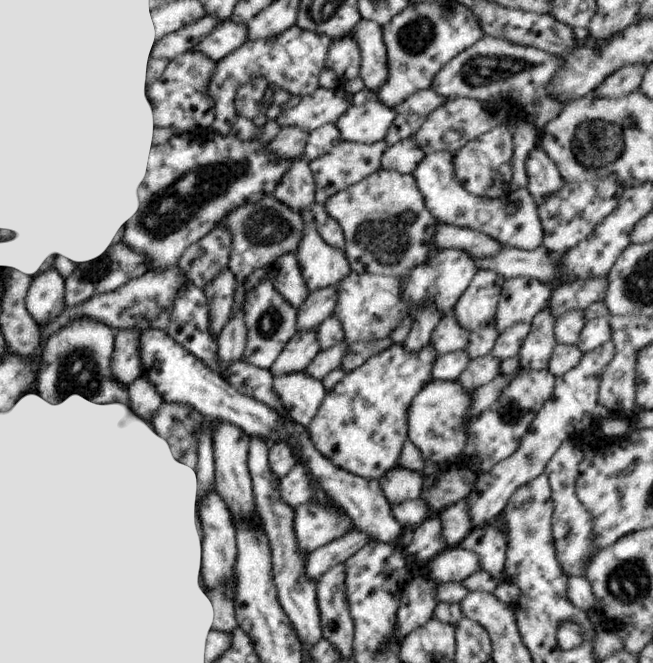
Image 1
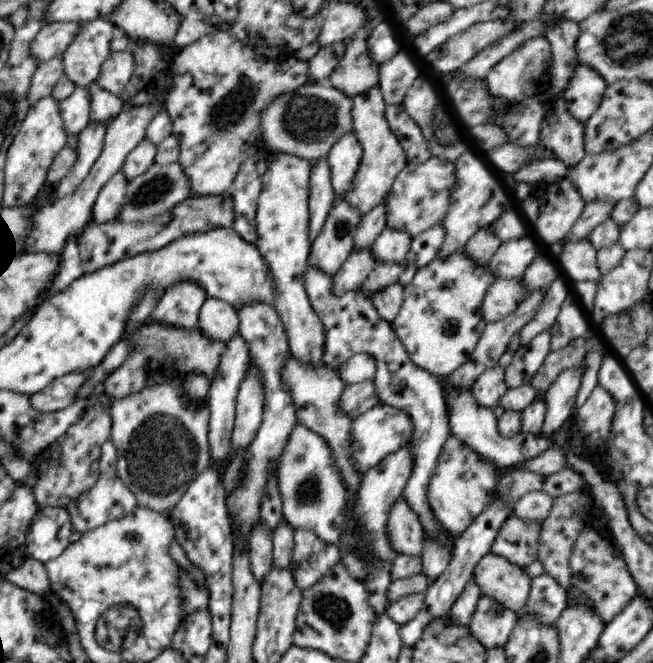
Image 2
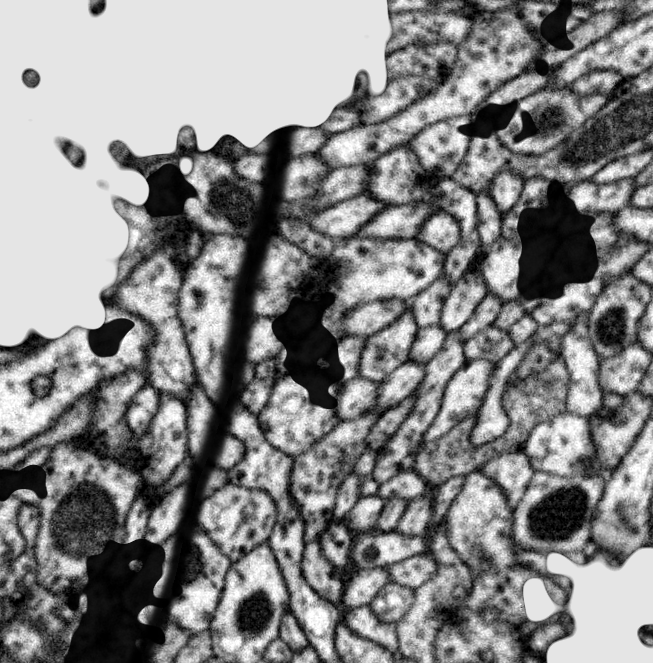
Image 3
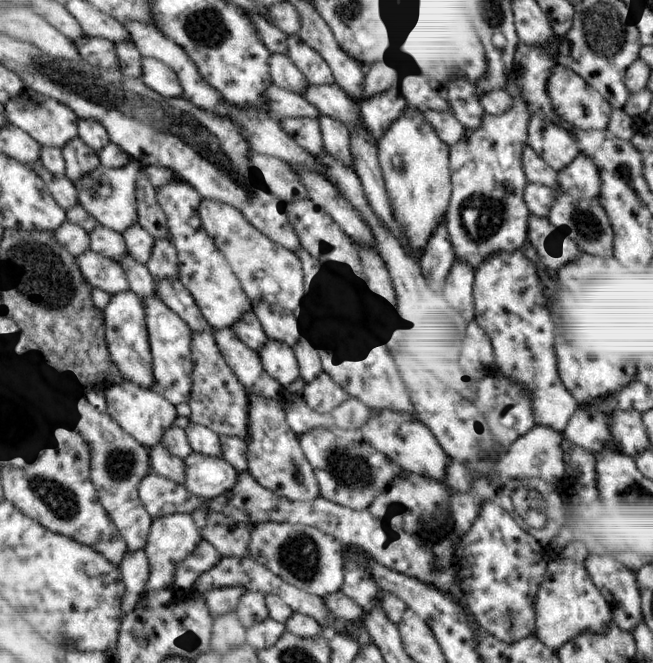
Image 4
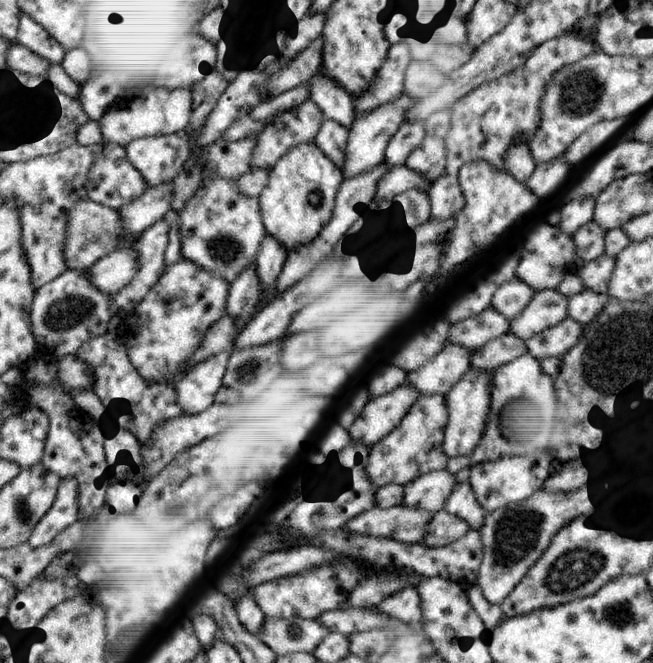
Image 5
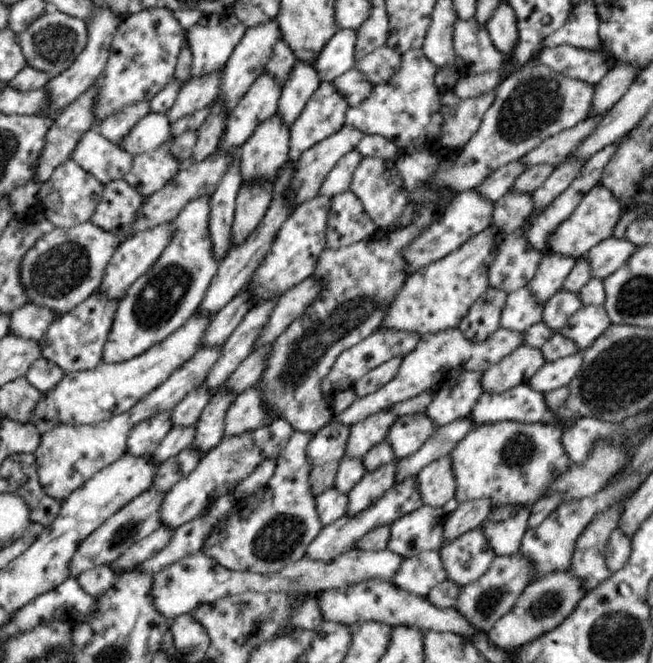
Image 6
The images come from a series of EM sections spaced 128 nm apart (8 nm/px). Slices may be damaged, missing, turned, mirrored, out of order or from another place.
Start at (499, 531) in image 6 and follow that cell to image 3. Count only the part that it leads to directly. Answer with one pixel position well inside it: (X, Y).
(408, 485)

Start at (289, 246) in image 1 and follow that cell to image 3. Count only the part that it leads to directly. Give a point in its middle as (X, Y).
(219, 203)

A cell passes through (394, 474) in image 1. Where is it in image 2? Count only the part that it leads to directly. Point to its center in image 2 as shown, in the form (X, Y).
(489, 390)

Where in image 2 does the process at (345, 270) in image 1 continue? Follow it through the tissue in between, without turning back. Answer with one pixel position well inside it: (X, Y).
(382, 157)

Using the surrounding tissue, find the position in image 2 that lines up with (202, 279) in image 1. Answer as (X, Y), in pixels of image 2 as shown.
(271, 184)

